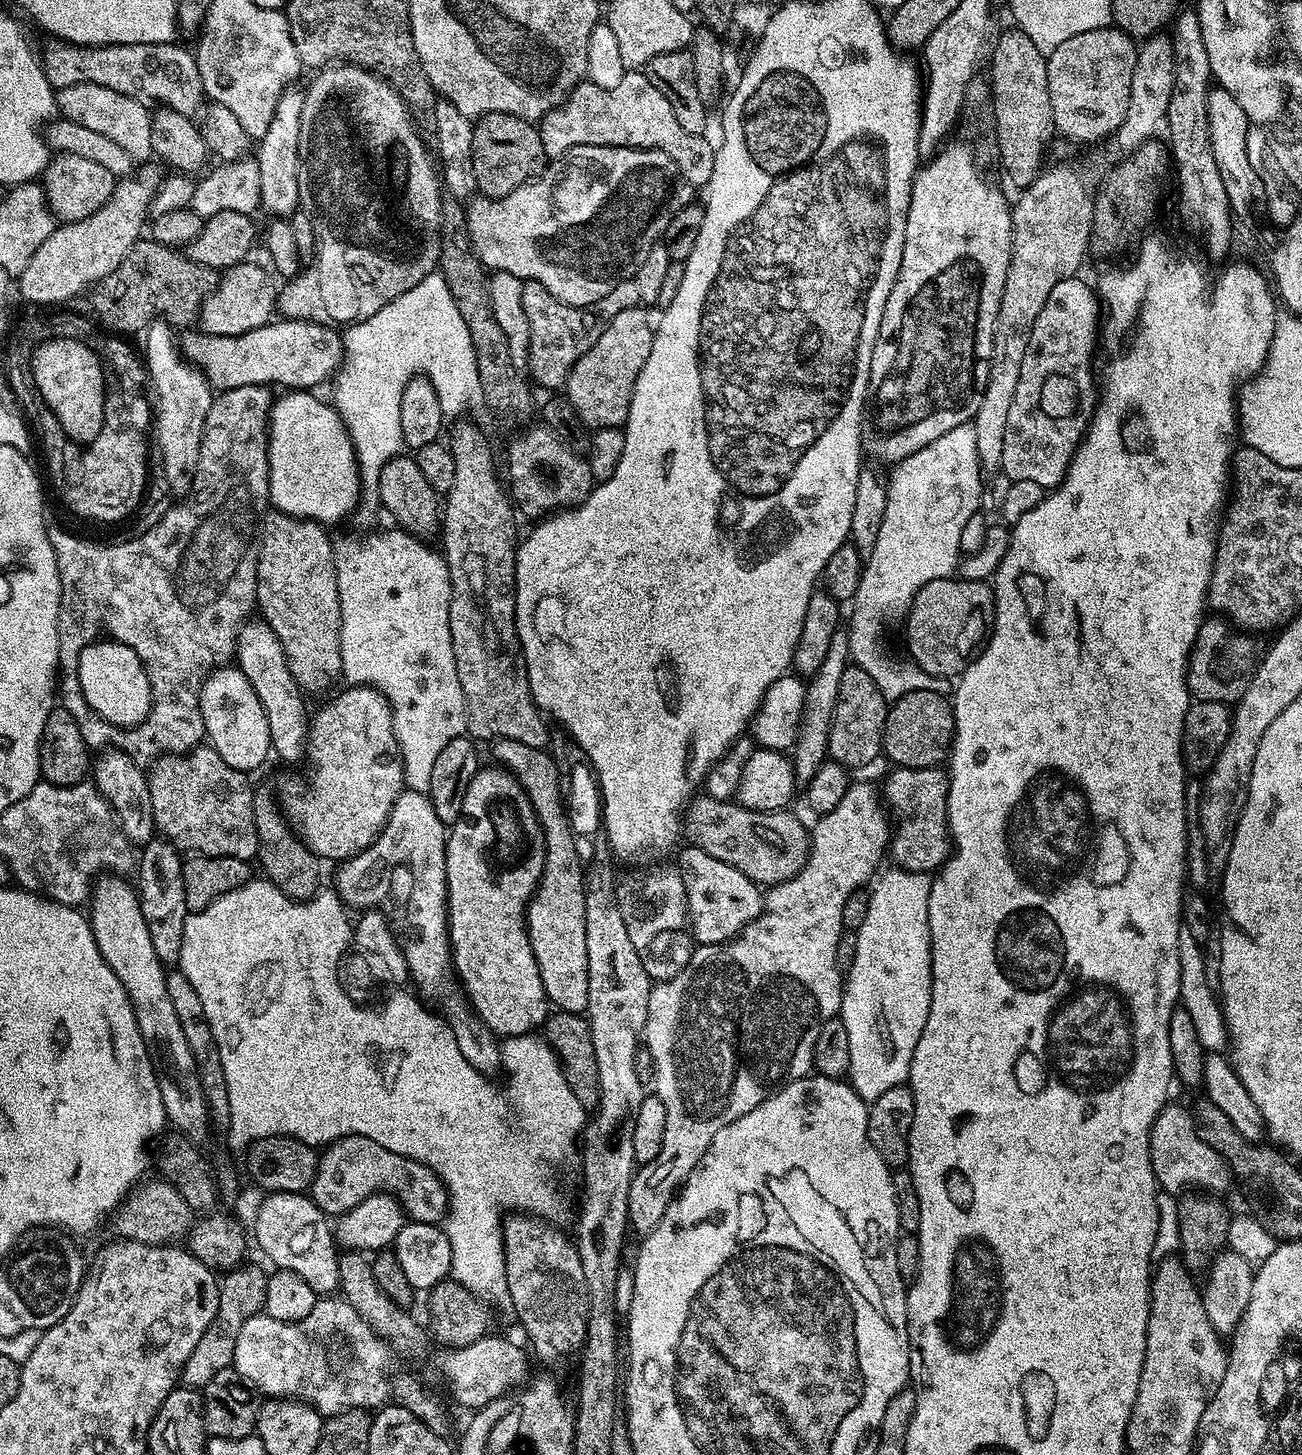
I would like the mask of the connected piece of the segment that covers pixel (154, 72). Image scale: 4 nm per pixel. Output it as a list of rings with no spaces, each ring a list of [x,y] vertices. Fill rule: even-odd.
[[[57,38],[49,39],[48,42],[49,44],[42,48],[42,59],[44,73],[52,83],[53,89],[59,90],[75,84],[97,84],[106,86],[110,90],[118,90],[118,94],[126,94],[126,98],[134,98],[139,104],[163,106],[169,112],[177,112],[191,118],[197,115],[196,111],[199,113],[205,107],[206,97],[202,78],[198,74],[196,57],[189,49],[187,52],[186,49],[179,48],[179,43],[138,42],[137,44],[106,44],[98,48],[83,48],[81,44],[68,44]]]

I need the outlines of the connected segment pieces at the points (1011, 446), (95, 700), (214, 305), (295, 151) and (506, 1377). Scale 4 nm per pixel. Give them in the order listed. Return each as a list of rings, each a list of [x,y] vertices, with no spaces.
[[[1073,278],[1058,282],[1054,290],[1050,290],[1050,298],[1046,298],[1046,306],[1042,306],[1042,311],[1038,313],[1037,320],[1034,321],[1034,330],[1030,330],[1030,346],[1026,346],[1026,358],[1022,358],[1022,374],[1018,378],[1018,390],[1014,394],[1014,402],[1010,402],[1010,415],[1006,417],[1006,442],[1002,442],[1002,462],[1000,468],[1008,475],[1009,481],[1025,480],[1026,482],[1038,482],[1045,490],[1051,490],[1059,486],[1064,481],[1064,476],[1068,472],[1068,464],[1072,460],[1072,455],[1076,452],[1076,447],[1086,435],[1086,429],[1092,419],[1092,413],[1096,410],[1098,403],[1098,384],[1092,380],[1092,355],[1098,352],[1098,333],[1102,328],[1102,301],[1086,281],[1081,278]]]
[[[96,640],[81,652],[77,676],[87,703],[113,727],[136,727],[148,717],[152,708],[152,687],[134,649],[113,640]]]
[[[245,260],[231,268],[225,269],[220,278],[220,289],[205,300],[205,307],[200,313],[198,321],[201,331],[208,336],[236,337],[238,334],[248,333],[250,330],[258,329],[262,326],[262,320],[266,318],[272,303],[272,287],[277,284],[270,284],[268,279],[272,277],[271,271],[265,266],[262,267],[253,260]]]
[[[286,90],[280,96],[270,130],[258,142],[260,148],[254,152],[254,158],[260,165],[260,203],[269,208],[276,218],[292,218],[300,208],[298,194],[298,174],[302,155],[302,117],[304,114],[304,92]]]
[[[489,1334],[470,1346],[441,1351],[436,1364],[440,1367],[453,1398],[464,1408],[479,1410],[497,1400],[499,1396],[509,1395],[529,1379],[529,1353],[525,1352],[514,1341],[507,1340],[504,1336]]]

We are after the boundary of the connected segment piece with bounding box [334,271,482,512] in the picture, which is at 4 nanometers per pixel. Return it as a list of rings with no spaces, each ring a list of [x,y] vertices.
[[[439,271],[430,273],[425,280],[418,282],[418,286],[406,290],[406,294],[398,294],[398,298],[382,306],[378,314],[351,325],[343,333],[343,337],[344,362],[334,380],[334,407],[344,425],[348,427],[348,437],[352,440],[356,462],[360,465],[360,482],[364,491],[362,508],[372,512],[381,507],[379,491],[382,470],[393,458],[401,455],[405,447],[402,432],[402,394],[415,381],[412,380],[415,376],[425,372],[429,376],[425,377],[438,394],[445,417],[462,415],[464,408],[470,407],[482,396],[480,374],[476,365],[476,347],[462,318],[462,310],[458,310],[458,302],[454,302],[454,294],[450,292],[446,278]]]

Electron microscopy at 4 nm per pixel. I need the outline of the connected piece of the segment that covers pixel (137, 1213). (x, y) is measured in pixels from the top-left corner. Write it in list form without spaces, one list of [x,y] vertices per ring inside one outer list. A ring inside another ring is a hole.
[[[163,1178],[145,1179],[129,1192],[123,1204],[116,1209],[116,1236],[121,1240],[137,1240],[150,1246],[175,1245],[187,1237],[193,1223],[194,1211],[174,1185]]]

